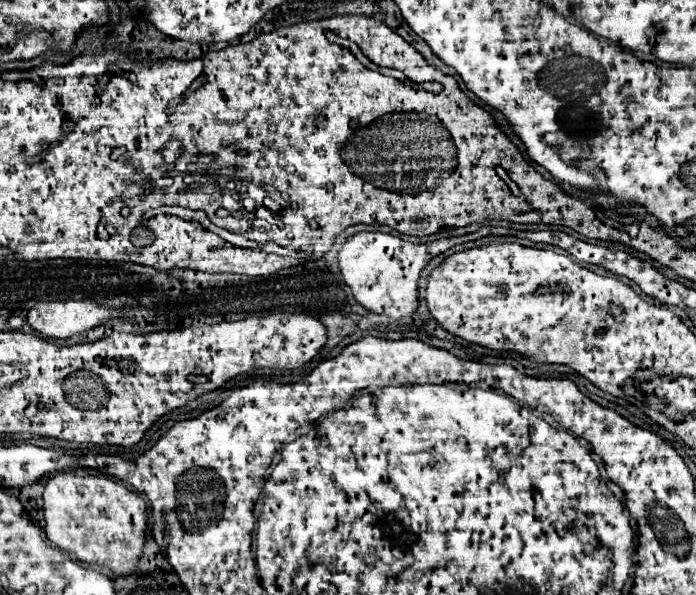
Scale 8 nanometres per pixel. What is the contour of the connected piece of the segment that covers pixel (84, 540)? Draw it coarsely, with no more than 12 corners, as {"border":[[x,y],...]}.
{"border":[[104,475],[44,487],[46,537],[116,577],[138,573],[144,499]]}

